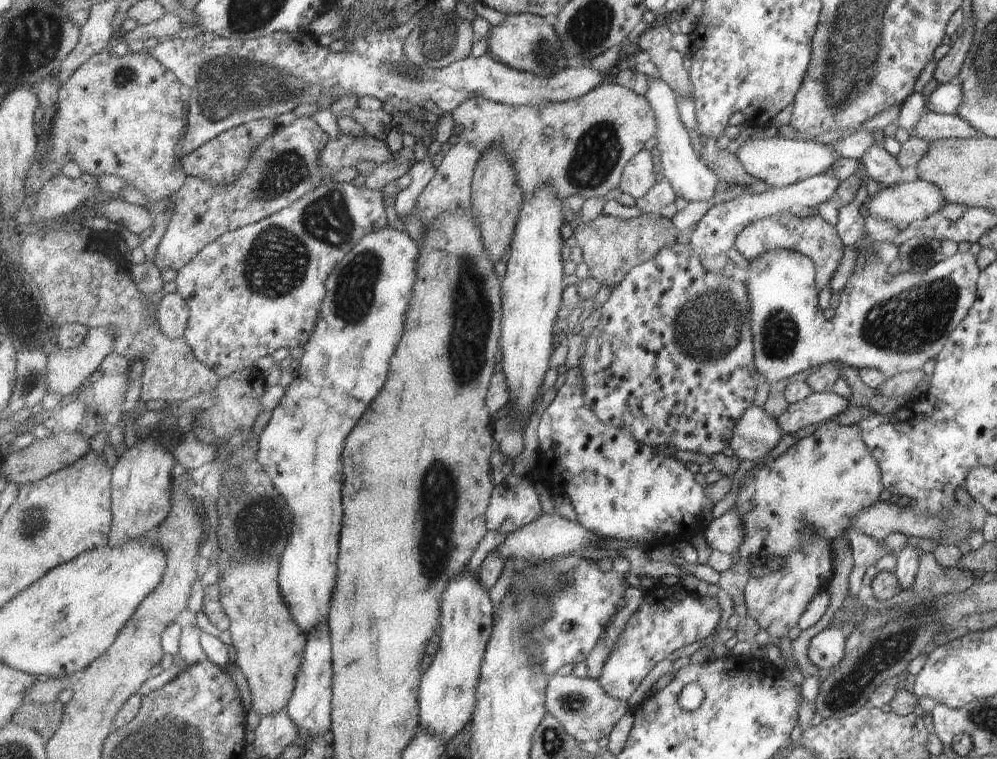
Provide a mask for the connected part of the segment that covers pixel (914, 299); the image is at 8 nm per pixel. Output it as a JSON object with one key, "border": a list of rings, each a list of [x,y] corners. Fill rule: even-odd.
{"border":[[[771,251],[766,255],[760,256],[758,259],[753,259],[750,261],[751,266],[742,271],[742,278],[747,285],[749,290],[749,296],[751,300],[751,320],[753,326],[753,344],[754,344],[754,357],[755,366],[759,370],[760,374],[763,375],[767,380],[772,380],[772,382],[778,383],[782,380],[788,380],[790,377],[804,372],[805,370],[820,367],[825,363],[842,363],[844,365],[849,365],[854,369],[877,369],[880,370],[885,375],[887,382],[895,374],[901,374],[904,372],[916,371],[917,369],[923,369],[924,364],[930,360],[935,359],[935,357],[940,353],[940,350],[944,347],[946,340],[950,332],[953,332],[958,324],[966,317],[966,314],[970,311],[973,303],[976,301],[977,294],[977,283],[979,280],[980,270],[976,262],[977,258],[974,258],[972,253],[956,253],[950,258],[943,259],[939,264],[936,264],[933,268],[930,268],[925,274],[909,274],[900,273],[898,276],[891,276],[887,272],[887,266],[878,258],[877,263],[870,264],[866,268],[854,270],[851,278],[848,280],[846,287],[841,292],[840,306],[837,308],[837,315],[832,319],[826,320],[824,316],[824,311],[819,308],[819,293],[816,292],[814,284],[816,284],[816,269],[814,268],[814,263],[808,258],[808,256],[803,256],[798,253],[791,251]]]}

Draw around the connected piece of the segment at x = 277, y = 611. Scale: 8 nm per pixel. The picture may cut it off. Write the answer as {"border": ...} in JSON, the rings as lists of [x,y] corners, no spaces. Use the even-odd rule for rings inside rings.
{"border":[[[236,561],[232,568],[220,578],[221,602],[232,620],[230,633],[239,655],[237,665],[246,676],[253,695],[254,712],[262,718],[281,712],[289,707],[297,688],[297,679],[301,672],[309,636],[298,625],[293,610],[281,590],[280,562],[248,563]]]}

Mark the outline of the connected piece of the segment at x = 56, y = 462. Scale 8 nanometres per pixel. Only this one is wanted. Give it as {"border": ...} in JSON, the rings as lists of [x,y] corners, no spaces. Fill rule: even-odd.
{"border":[[[64,431],[59,434],[52,432],[51,436],[38,439],[26,449],[4,457],[1,470],[11,481],[16,481],[20,486],[24,486],[45,480],[52,474],[86,459],[92,452],[92,442],[88,436],[78,432]]]}

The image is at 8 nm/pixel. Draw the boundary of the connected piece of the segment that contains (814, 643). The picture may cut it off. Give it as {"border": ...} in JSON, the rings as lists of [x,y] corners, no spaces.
{"border":[[[829,626],[812,638],[808,655],[813,666],[824,675],[832,672],[844,659],[846,633]]]}

